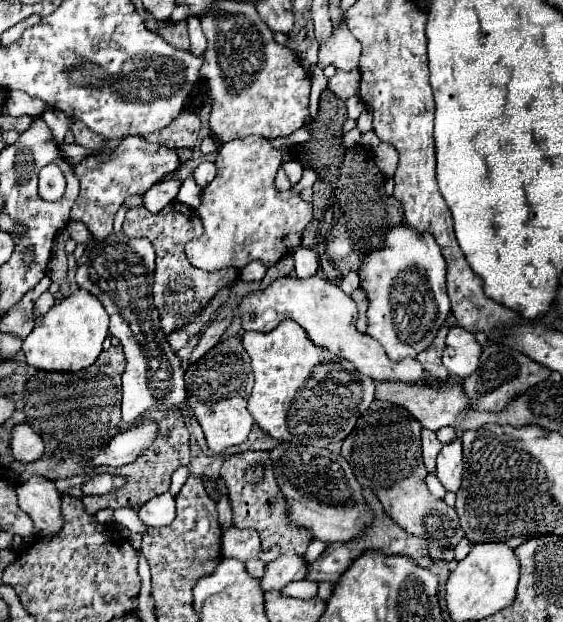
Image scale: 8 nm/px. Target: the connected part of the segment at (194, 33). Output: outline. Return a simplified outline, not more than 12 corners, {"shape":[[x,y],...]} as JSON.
{"shape":[[189,18],[191,52],[201,56],[207,40],[197,18]]}

